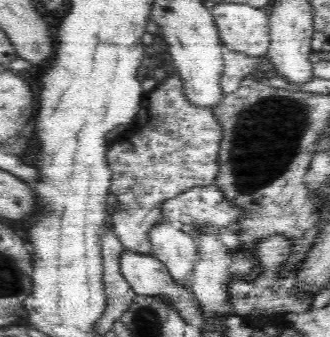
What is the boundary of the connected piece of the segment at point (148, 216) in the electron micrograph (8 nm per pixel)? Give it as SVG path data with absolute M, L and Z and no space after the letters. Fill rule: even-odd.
M177 71L171 78L167 77L146 94L135 120L126 131L122 132L107 152L107 163L111 167L111 177L113 177L109 192L117 196L117 202L122 208L109 216L109 222L123 243L123 251L151 254L153 247L149 240L149 230L165 219L162 214L162 205L166 202L165 200L179 196L189 188L214 184L220 170L218 152L221 136L223 131L213 110L189 104L183 90L183 81Z

